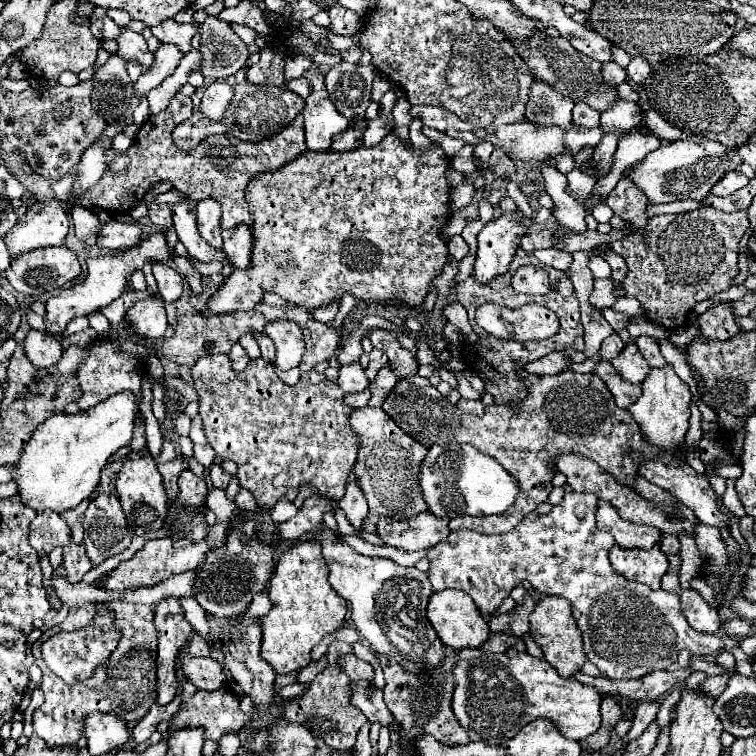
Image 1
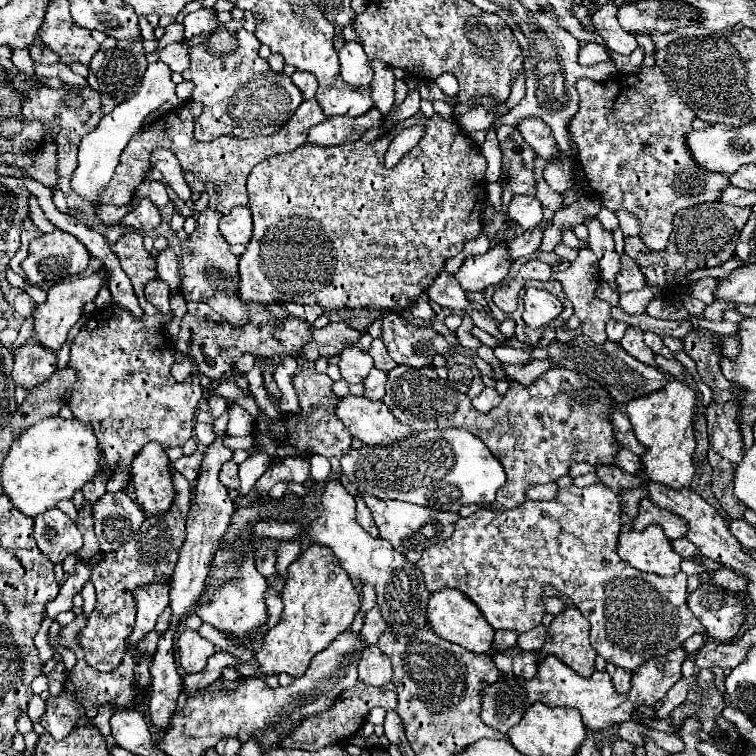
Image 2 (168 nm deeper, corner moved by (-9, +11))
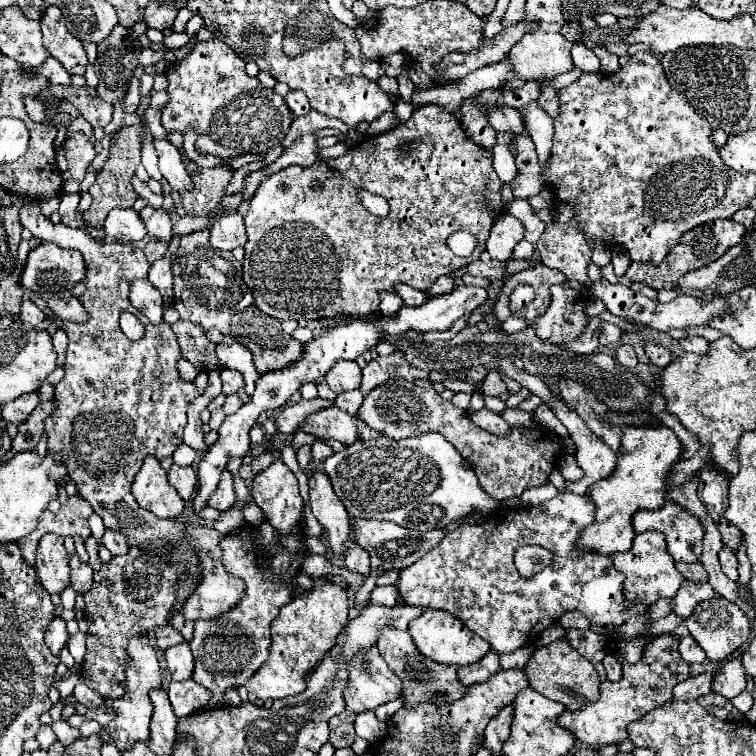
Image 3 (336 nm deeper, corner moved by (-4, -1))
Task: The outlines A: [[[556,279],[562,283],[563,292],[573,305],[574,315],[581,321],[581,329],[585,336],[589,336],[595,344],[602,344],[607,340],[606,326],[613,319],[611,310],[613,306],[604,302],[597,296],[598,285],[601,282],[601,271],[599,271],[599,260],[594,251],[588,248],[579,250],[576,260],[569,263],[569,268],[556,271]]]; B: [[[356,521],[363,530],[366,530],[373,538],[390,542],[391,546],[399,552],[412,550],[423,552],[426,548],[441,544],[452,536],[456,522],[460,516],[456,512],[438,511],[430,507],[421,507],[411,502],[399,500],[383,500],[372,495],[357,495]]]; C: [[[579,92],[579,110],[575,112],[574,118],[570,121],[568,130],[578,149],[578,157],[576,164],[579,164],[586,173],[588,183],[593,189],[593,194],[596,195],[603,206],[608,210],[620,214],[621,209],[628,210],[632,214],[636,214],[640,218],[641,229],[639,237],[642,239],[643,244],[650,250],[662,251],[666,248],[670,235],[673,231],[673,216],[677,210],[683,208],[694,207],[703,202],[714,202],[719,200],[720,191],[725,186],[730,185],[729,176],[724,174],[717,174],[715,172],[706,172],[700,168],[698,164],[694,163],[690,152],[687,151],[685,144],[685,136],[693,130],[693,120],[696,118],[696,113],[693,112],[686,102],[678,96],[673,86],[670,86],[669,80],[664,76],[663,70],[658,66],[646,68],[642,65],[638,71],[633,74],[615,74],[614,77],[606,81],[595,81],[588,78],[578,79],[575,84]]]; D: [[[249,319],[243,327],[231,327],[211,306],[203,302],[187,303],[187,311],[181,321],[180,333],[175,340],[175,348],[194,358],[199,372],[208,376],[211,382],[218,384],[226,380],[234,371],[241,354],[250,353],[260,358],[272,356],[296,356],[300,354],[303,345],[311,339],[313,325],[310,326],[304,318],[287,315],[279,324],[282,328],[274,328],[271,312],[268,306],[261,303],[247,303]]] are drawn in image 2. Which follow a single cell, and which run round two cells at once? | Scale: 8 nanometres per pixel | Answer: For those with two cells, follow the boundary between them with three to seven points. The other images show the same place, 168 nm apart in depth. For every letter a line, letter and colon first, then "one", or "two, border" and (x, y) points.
A: one
B: two, border (361, 495), (371, 512), (371, 518), (375, 523), (379, 536)
C: one
D: one

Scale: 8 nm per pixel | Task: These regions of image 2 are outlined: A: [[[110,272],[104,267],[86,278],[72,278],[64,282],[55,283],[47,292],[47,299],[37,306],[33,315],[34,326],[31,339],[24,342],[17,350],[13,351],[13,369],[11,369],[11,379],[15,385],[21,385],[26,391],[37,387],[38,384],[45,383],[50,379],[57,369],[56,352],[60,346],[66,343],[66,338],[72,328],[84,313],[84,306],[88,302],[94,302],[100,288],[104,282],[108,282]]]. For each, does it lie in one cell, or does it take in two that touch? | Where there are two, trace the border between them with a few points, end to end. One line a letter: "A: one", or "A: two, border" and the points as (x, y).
A: two, border (31, 338), (34, 338), (47, 349), (54, 351)

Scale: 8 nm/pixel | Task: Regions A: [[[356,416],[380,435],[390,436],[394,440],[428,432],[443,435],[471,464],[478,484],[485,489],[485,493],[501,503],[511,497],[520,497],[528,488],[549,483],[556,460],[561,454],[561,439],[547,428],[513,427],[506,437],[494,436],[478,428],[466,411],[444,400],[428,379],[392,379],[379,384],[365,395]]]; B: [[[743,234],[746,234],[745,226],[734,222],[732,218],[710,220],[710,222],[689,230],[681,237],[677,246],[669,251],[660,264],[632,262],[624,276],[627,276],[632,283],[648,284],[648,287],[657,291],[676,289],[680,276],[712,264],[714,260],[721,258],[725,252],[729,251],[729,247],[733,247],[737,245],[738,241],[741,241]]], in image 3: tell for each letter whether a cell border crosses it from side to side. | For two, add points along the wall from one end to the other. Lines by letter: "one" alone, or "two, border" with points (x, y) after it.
A: one
B: one

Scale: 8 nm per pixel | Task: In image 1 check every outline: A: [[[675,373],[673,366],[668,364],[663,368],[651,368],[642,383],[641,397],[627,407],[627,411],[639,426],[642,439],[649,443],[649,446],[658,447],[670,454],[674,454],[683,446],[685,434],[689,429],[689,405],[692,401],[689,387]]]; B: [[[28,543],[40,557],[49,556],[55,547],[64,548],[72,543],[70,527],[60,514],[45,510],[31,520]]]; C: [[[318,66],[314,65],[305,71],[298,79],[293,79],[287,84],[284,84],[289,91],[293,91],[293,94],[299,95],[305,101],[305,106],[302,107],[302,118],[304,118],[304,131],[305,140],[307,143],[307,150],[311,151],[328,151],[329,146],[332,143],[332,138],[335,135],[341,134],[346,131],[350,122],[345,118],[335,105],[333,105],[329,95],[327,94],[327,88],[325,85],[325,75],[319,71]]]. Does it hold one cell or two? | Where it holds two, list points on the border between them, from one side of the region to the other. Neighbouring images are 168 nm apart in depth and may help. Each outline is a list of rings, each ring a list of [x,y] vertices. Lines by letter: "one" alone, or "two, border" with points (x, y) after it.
A: one
B: one
C: two, border (301, 76), (304, 76), (309, 81), (311, 88), (310, 93), (304, 99)

